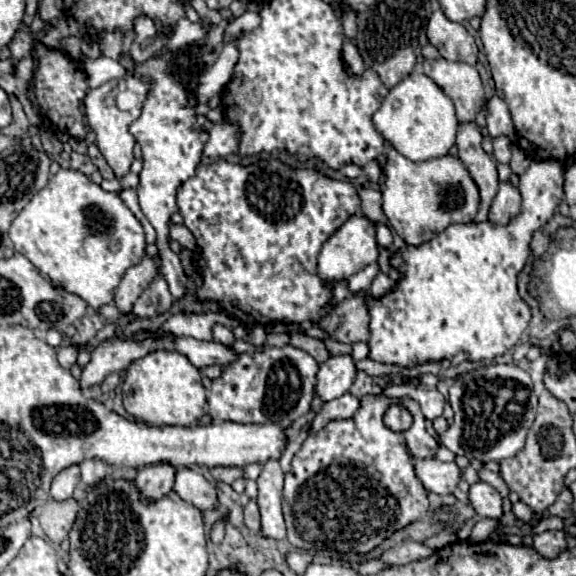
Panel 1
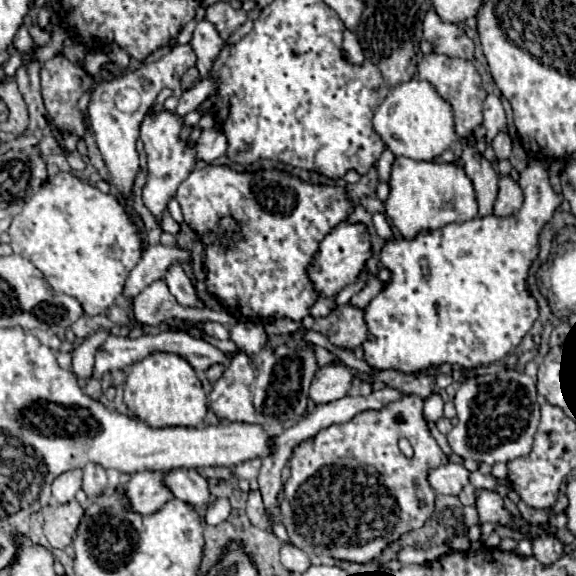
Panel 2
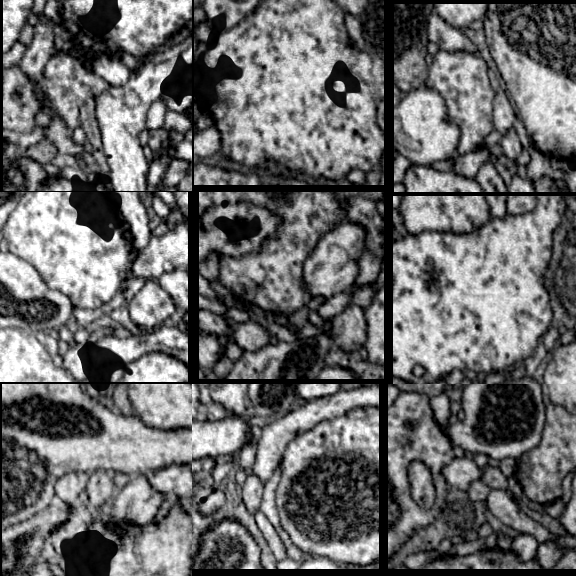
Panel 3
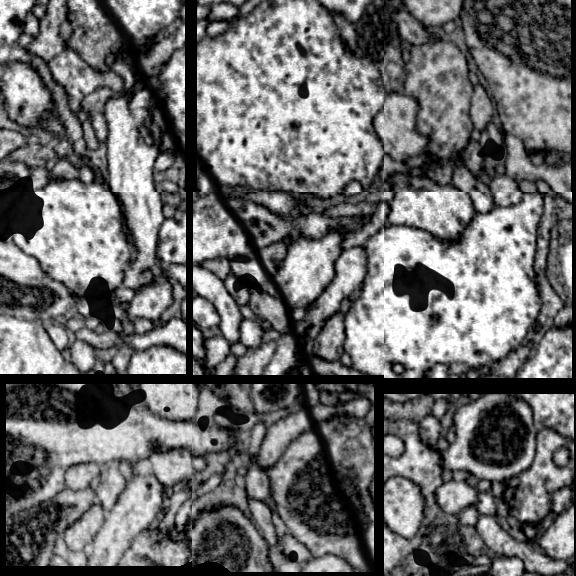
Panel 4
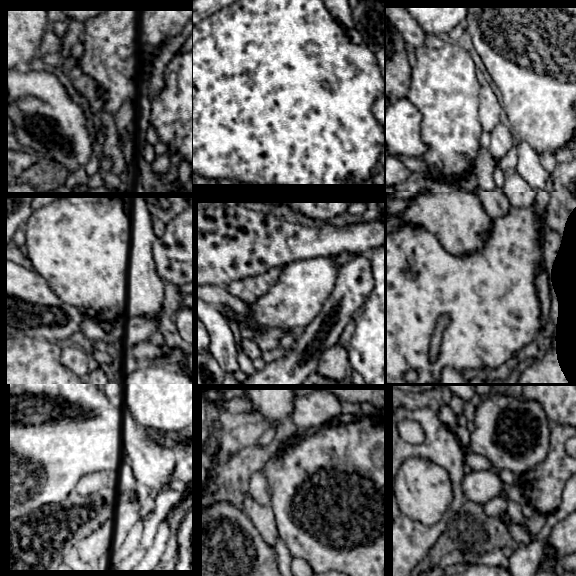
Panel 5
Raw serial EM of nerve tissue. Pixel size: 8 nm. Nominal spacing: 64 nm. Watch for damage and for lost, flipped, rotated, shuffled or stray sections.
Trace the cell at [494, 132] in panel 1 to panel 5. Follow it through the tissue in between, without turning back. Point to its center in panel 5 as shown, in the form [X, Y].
[489, 112]

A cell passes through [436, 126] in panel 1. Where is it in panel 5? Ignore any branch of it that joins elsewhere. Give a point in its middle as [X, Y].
[398, 129]

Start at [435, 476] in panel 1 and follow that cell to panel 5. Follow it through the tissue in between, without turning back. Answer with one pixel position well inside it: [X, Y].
[480, 486]

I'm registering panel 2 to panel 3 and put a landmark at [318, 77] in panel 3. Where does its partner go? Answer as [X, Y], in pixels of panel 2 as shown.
[316, 84]

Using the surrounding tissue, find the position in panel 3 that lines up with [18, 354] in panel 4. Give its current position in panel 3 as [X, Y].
[12, 365]

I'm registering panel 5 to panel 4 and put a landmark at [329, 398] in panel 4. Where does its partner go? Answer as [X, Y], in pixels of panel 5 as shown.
[355, 401]

